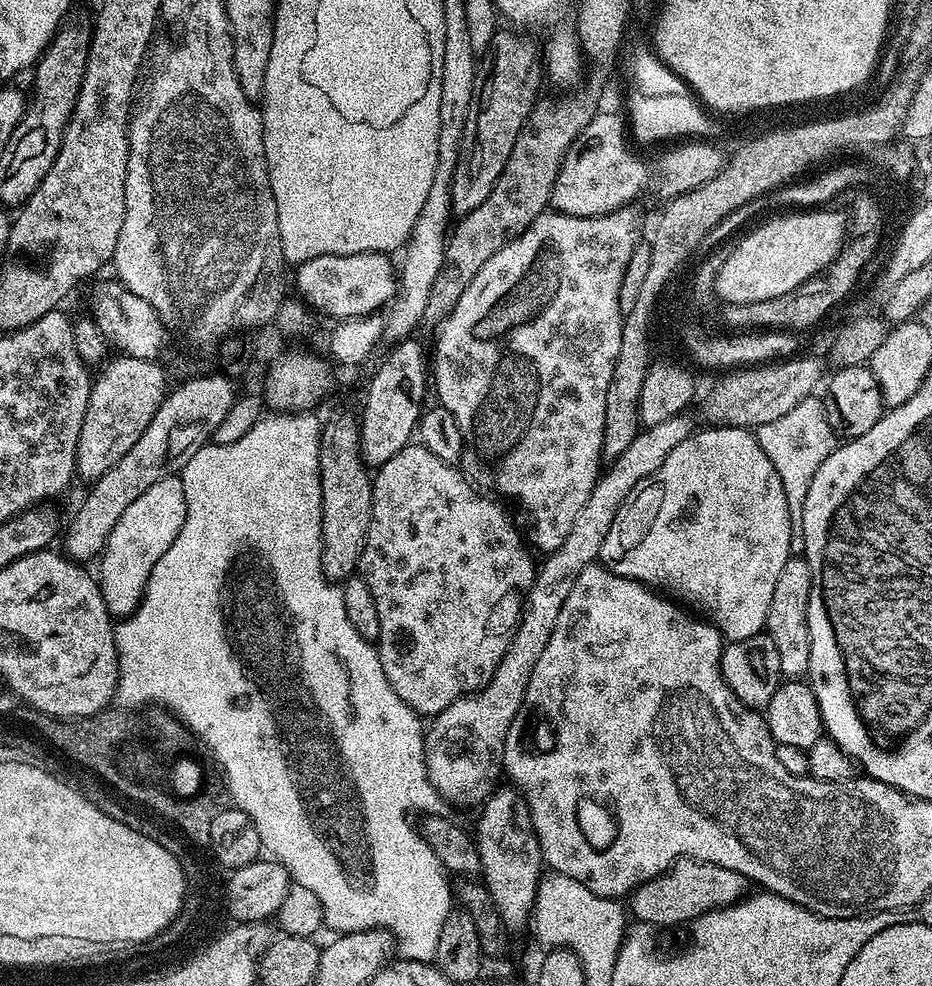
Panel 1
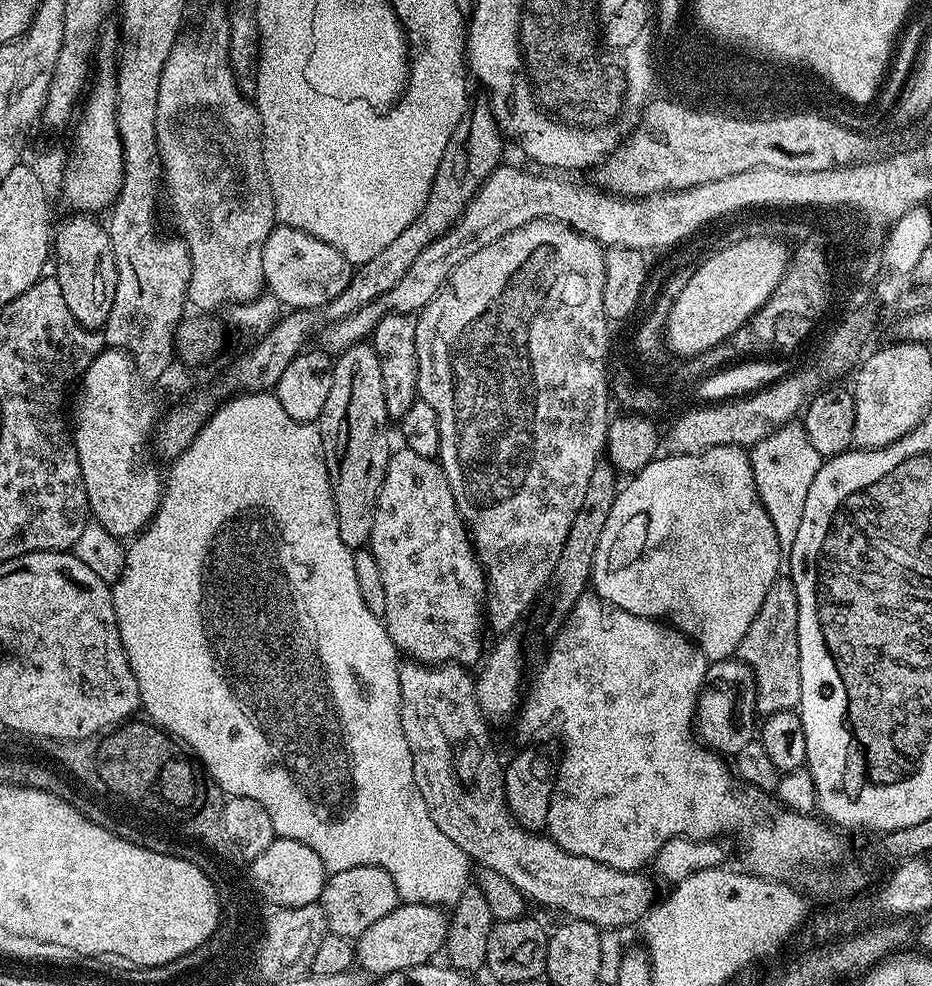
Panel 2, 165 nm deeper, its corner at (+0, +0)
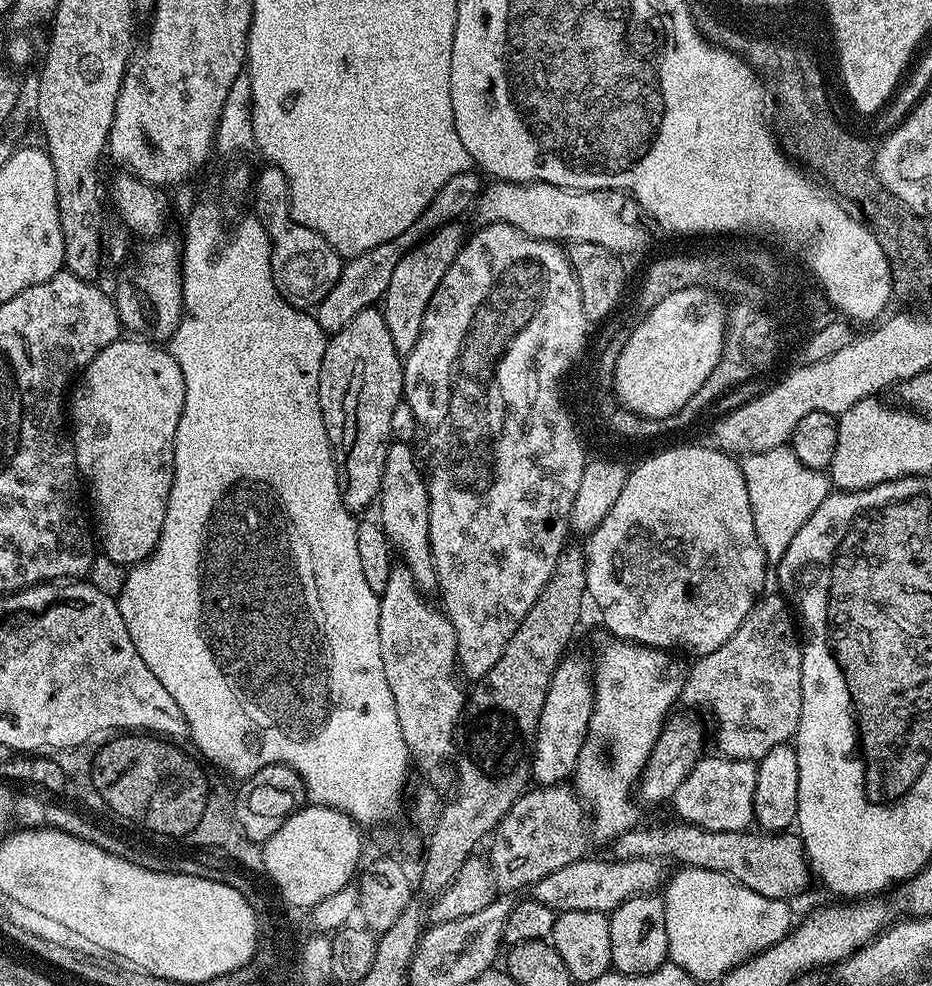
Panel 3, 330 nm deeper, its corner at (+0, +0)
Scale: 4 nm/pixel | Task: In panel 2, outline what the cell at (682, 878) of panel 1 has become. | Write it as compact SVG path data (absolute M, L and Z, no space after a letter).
M404 662L400 666L402 734L406 734L414 762L414 782L438 830L442 830L446 838L451 838L468 855L469 861L490 870L498 870L502 878L510 878L510 882L514 882L514 886L518 886L521 894L531 903L533 900L544 908L557 908L565 912L565 917L592 923L599 930L624 930L627 924L635 920L636 923L643 921L658 900L651 875L643 876L645 873L640 870L623 872L594 858L570 854L562 850L562 846L558 846L551 836L528 832L512 817L504 789L505 765L502 760L500 764L500 756L492 745L492 736L488 733L490 724L480 711L473 673L468 672L471 671L465 665L451 662L434 665Z

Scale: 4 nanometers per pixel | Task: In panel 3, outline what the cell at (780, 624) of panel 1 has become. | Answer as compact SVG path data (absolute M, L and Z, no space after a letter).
M761 595L760 599L757 600L754 607L750 610L750 614L746 614L742 626L738 626L738 630L734 630L732 637L726 642L722 642L722 646L718 646L718 650L699 657L695 661L696 665L687 669L684 678L683 703L688 703L692 708L705 708L706 711L712 712L712 720L716 723L716 744L720 747L717 748L719 755L728 756L732 760L760 761L766 754L770 754L770 750L774 750L774 746L789 743L795 737L798 730L798 722L802 718L802 640L798 635L798 624L794 619L794 612L790 607L789 601L783 595L768 595Z

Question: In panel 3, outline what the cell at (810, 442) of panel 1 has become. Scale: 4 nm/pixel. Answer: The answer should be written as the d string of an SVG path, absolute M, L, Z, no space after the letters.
M788 446L743 457L740 469L746 482L746 494L750 494L750 510L754 514L754 530L758 534L758 542L769 565L778 566L786 554L786 549L790 547L790 542L794 542L794 534L798 534L798 530L806 526L810 514L814 514L814 510L818 510L822 502L826 502L834 485L827 471L804 466L802 462L798 462L798 454L794 454Z

